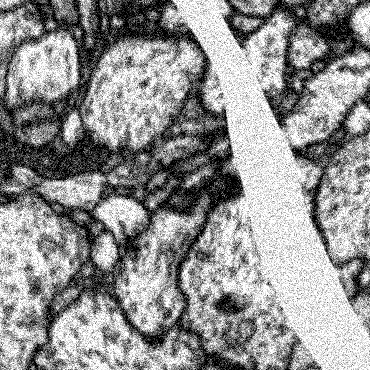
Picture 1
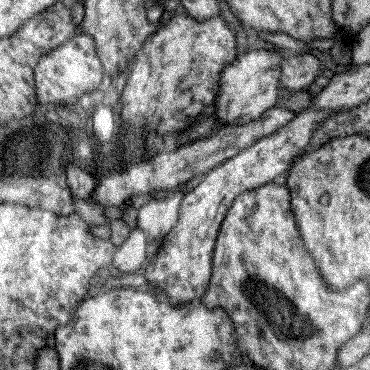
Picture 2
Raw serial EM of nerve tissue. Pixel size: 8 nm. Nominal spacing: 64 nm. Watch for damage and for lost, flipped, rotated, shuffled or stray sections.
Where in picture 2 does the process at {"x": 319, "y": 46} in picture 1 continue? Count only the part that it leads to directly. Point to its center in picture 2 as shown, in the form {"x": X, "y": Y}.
{"x": 300, "y": 72}

